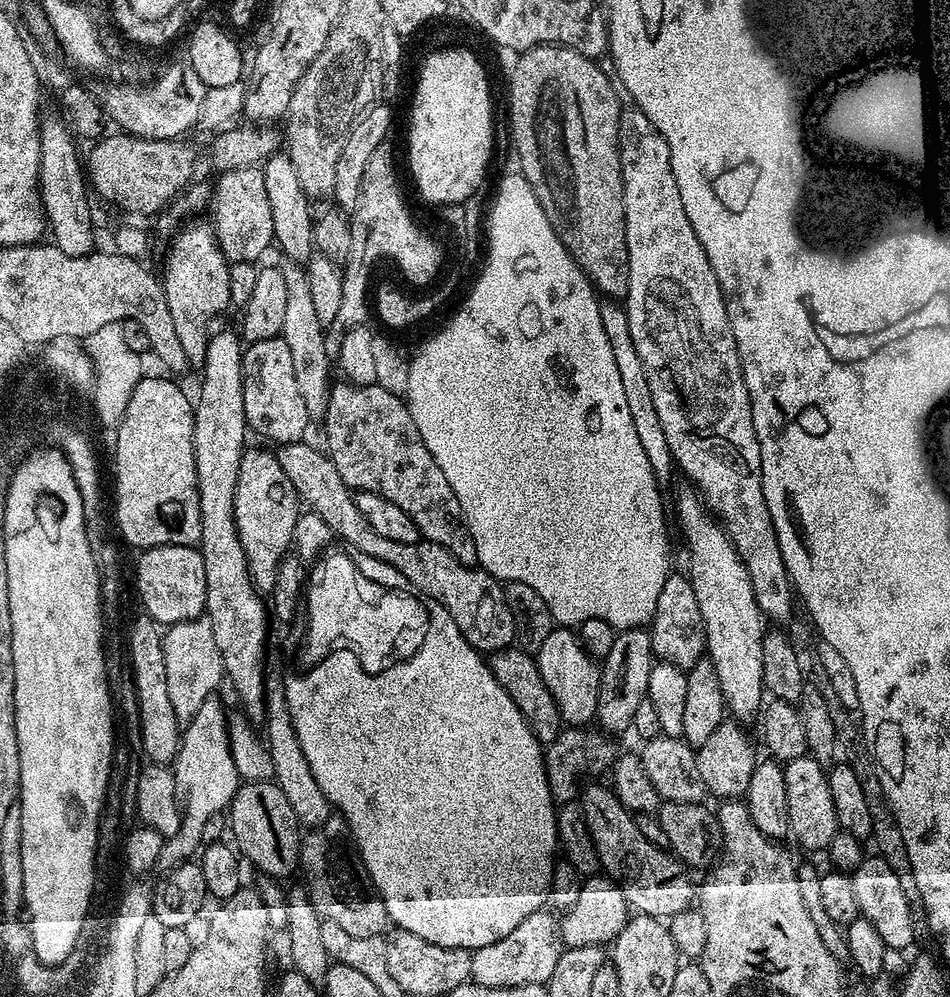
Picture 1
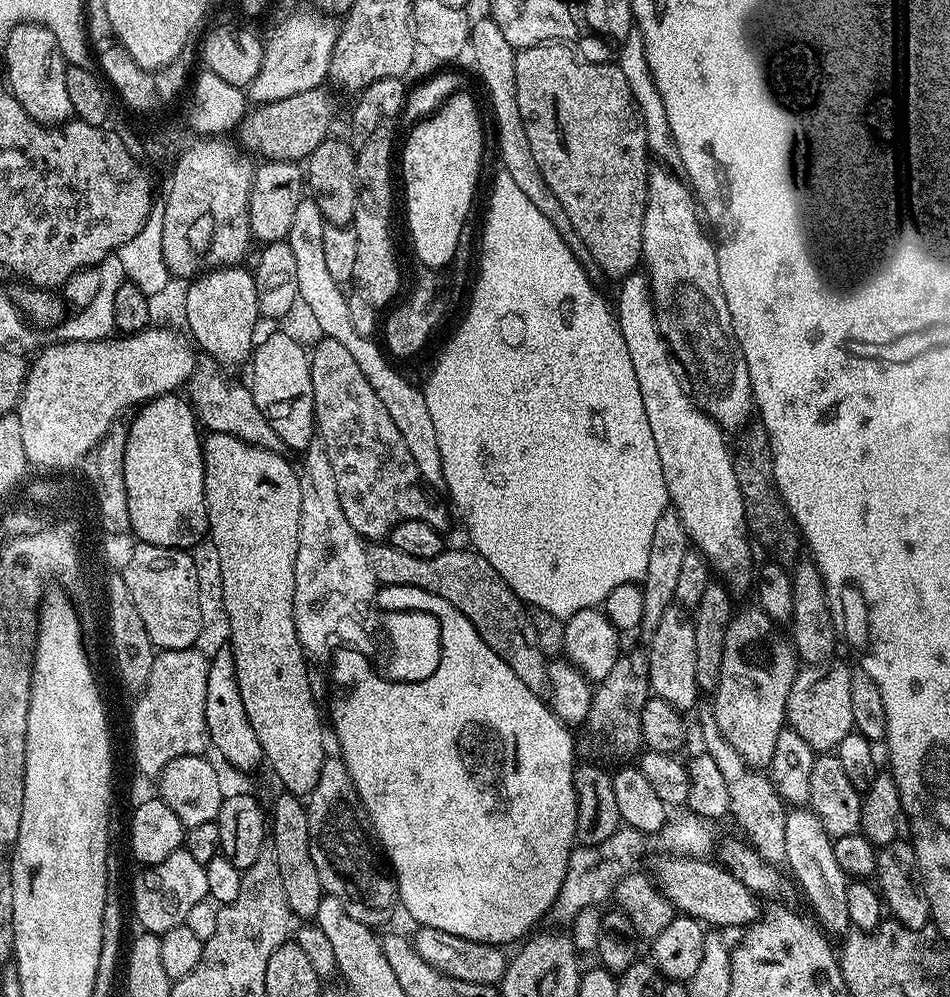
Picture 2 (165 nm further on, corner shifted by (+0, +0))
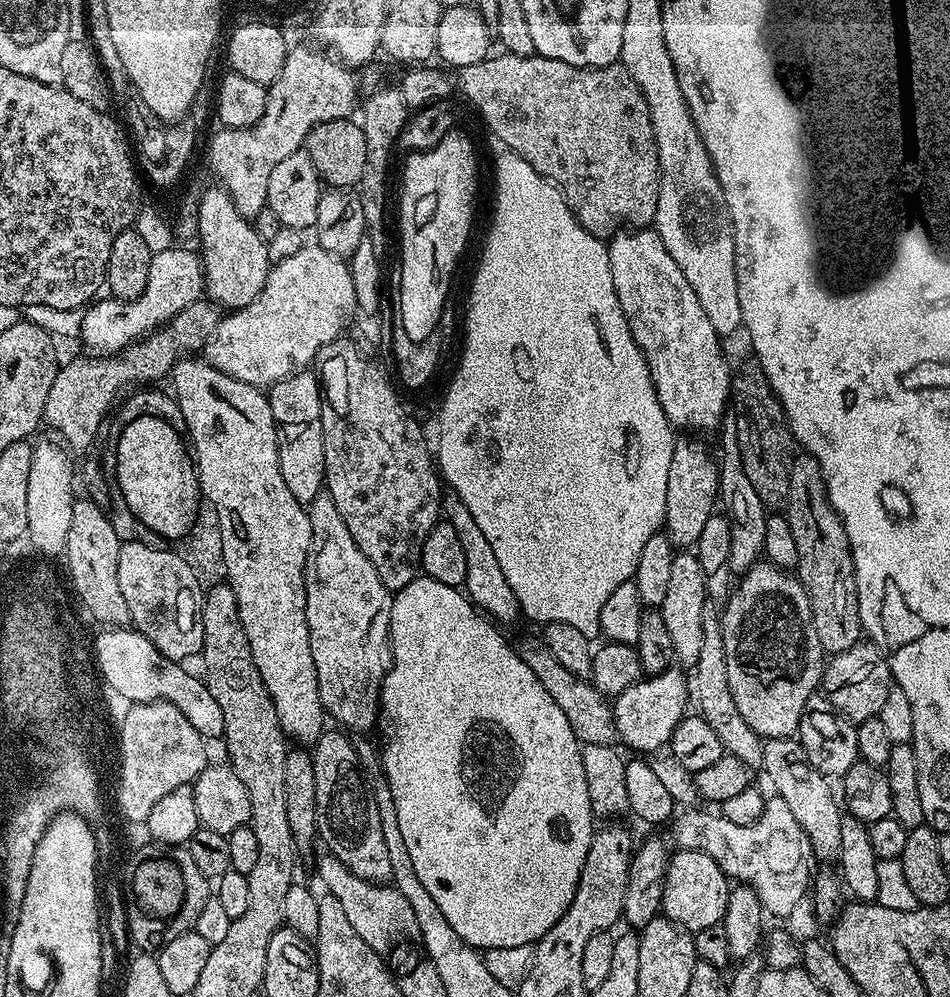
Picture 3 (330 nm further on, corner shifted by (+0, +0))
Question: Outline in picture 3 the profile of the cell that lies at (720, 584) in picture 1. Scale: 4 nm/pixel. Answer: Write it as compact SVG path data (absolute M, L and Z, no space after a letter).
M651 227L621 230L607 245L614 294L618 294L634 342L646 358L666 418L673 429L685 428L688 434L715 433L726 415L724 403L730 400L732 372L720 349L722 337L710 326L698 294Z

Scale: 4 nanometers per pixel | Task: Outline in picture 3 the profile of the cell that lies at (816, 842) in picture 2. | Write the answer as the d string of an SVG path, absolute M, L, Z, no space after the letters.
M787 736L786 738L774 738L764 740L762 750L762 772L768 775L768 780L773 784L775 795L790 806L794 818L798 818L798 826L806 830L806 838L810 838L813 857L817 861L835 861L840 855L840 843L842 842L842 815L838 796L832 793L829 777L819 772L806 758L803 746L799 739Z

